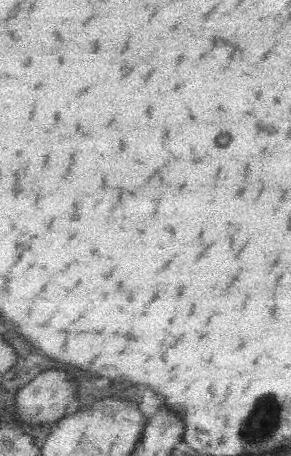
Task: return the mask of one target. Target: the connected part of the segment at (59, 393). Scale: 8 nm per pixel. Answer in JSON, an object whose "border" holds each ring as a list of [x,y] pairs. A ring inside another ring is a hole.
{"border":[[[63,370],[43,372],[17,392],[14,418],[21,420],[27,426],[41,426],[41,424],[54,426],[69,413],[67,406],[73,404],[75,400],[77,400],[77,382],[67,372],[63,372]]]}

